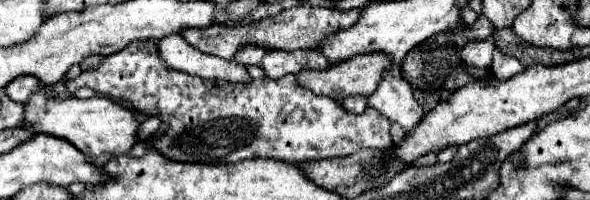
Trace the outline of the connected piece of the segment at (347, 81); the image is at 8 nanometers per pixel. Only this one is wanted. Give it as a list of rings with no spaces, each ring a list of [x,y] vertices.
[[[366,53],[366,55],[356,55],[344,63],[330,65],[324,71],[308,69],[304,73],[298,73],[296,81],[298,81],[298,85],[304,85],[308,91],[312,91],[316,95],[326,95],[326,97],[332,97],[336,101],[342,101],[344,97],[350,97],[350,95],[364,95],[364,97],[372,95],[376,91],[376,85],[382,79],[382,73],[388,69],[390,69],[390,57],[388,55]]]

